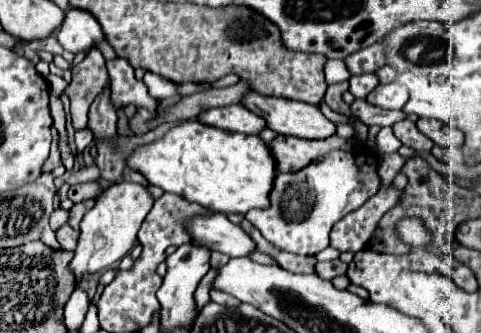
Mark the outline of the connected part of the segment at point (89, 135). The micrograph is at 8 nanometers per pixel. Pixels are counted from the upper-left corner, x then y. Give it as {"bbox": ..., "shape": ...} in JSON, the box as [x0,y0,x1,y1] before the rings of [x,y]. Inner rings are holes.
{"bbox":[75,129,94,169],"shape":[[[90,129],[80,130],[75,132],[75,144],[77,147],[77,160],[80,164],[80,169],[85,167],[83,159],[83,150],[94,140],[94,135]]]}

